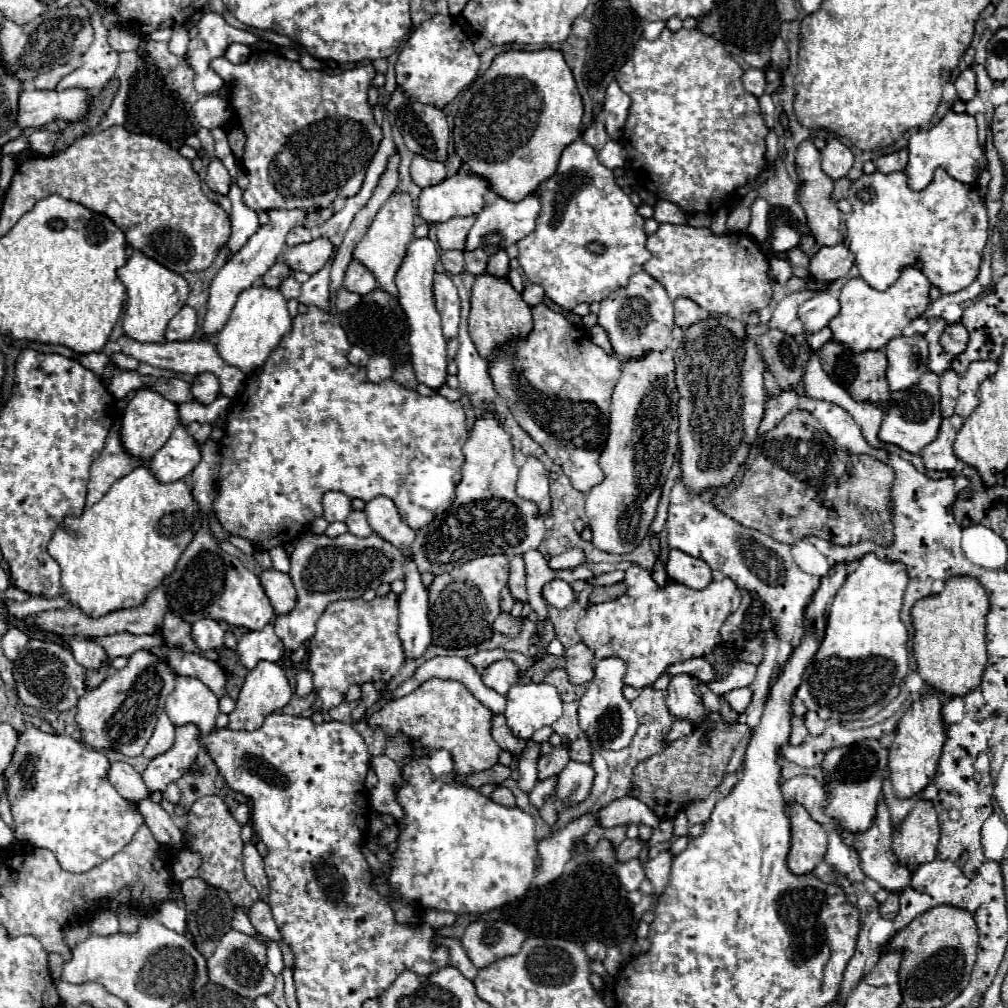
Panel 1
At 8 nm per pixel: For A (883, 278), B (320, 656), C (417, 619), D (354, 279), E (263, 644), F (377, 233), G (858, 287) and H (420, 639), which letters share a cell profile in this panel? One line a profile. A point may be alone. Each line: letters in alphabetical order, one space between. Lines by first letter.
A
B
C H
D
E
F
G

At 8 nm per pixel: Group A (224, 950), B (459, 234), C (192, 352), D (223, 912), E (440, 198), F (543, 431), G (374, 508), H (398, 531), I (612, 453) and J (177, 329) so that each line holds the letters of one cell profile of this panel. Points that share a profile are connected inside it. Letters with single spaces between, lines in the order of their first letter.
A
B
C
D
E
F
G H
I
J

